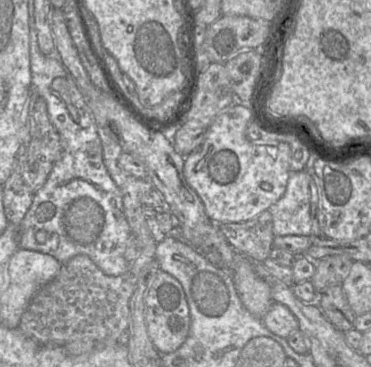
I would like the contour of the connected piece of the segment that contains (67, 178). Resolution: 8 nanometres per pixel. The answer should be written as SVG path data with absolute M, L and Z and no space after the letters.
M30 28L30 69L32 89L45 100L50 121L60 135L63 152L46 183L33 193L32 204L18 226L19 248L51 255L62 264L76 255L87 255L106 275L123 275L129 270L124 253L132 231L124 214L122 193L104 164L103 148L90 108L58 58L40 52L35 28Z

